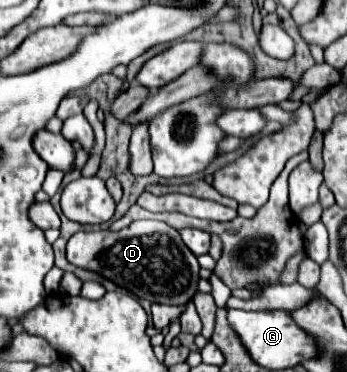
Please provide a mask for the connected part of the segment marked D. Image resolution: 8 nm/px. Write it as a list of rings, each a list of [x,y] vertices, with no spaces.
[[[138,220],[118,232],[78,232],[68,240],[66,254],[74,266],[98,272],[130,294],[158,304],[190,302],[200,280],[198,260],[186,248],[178,230],[158,220]]]

